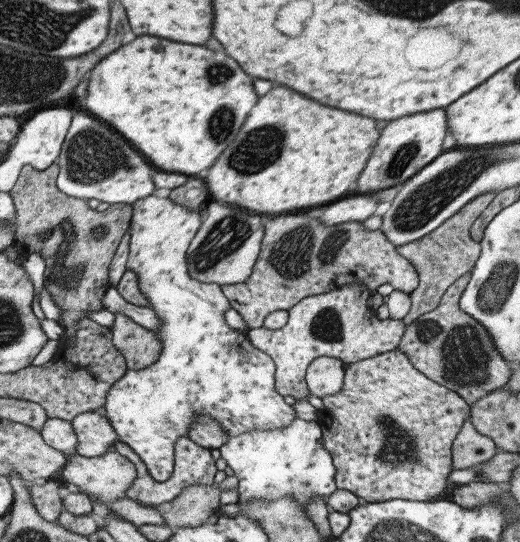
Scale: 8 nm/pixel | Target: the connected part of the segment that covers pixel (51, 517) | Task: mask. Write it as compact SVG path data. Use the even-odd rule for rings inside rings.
M59 477L47 482L31 483L29 488L38 515L48 522L56 522L65 510L63 499L58 495L58 488L63 484Z

